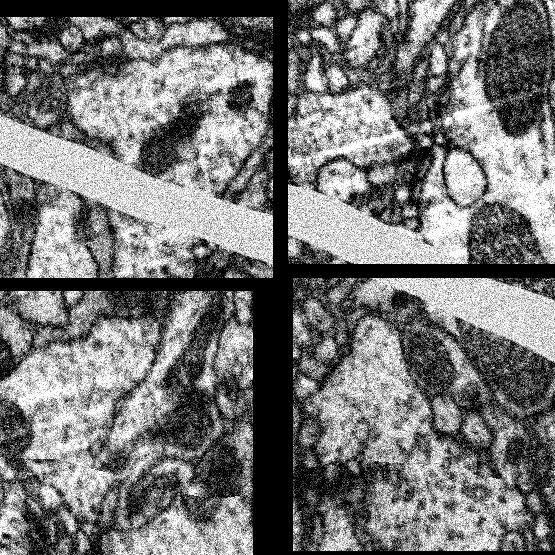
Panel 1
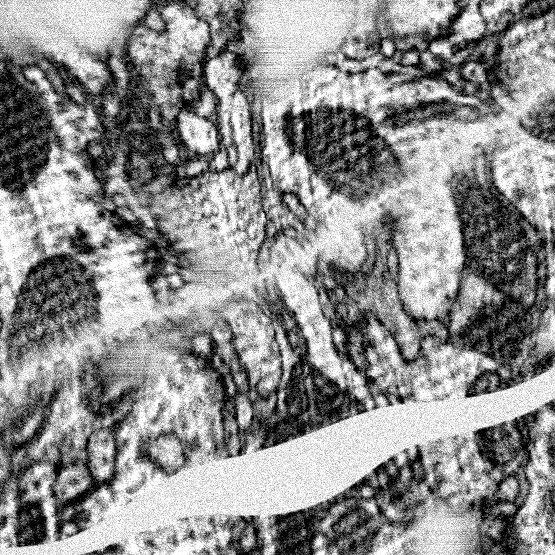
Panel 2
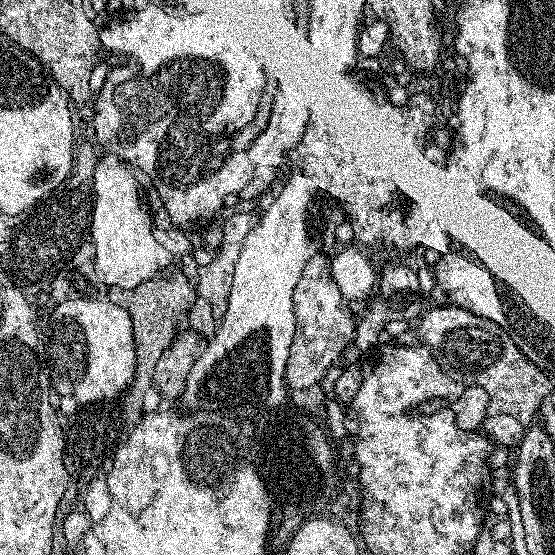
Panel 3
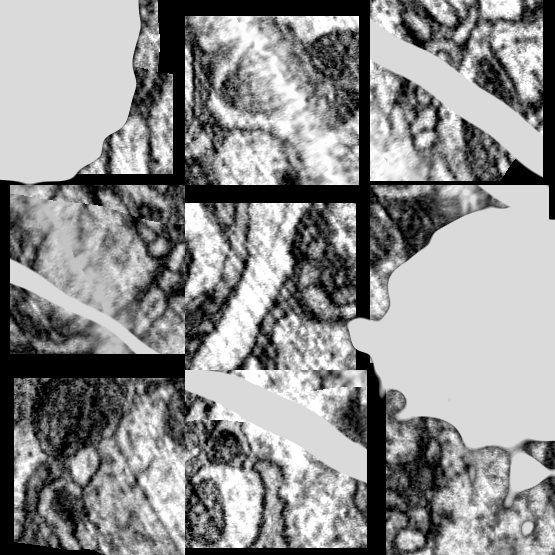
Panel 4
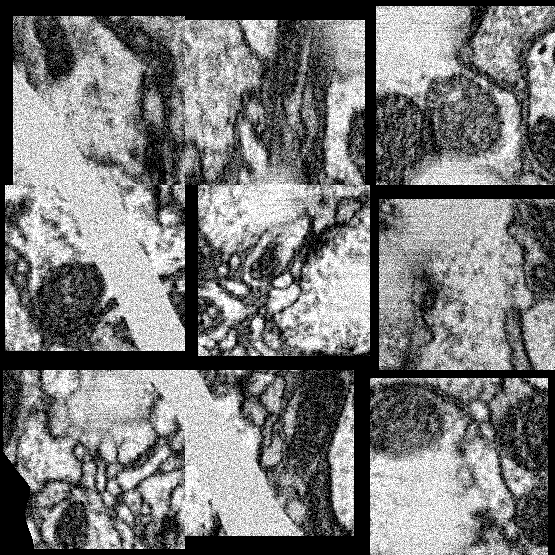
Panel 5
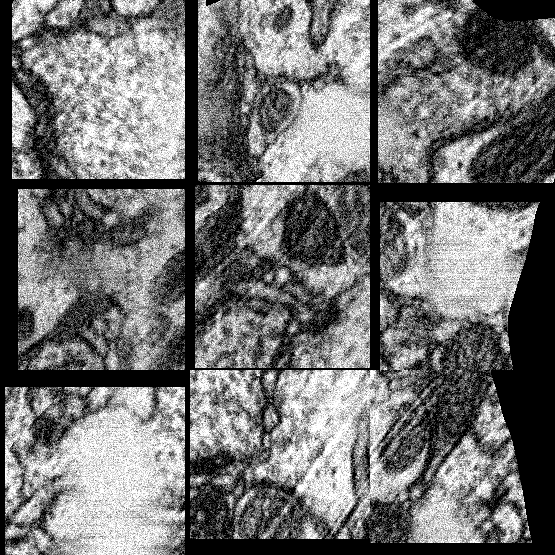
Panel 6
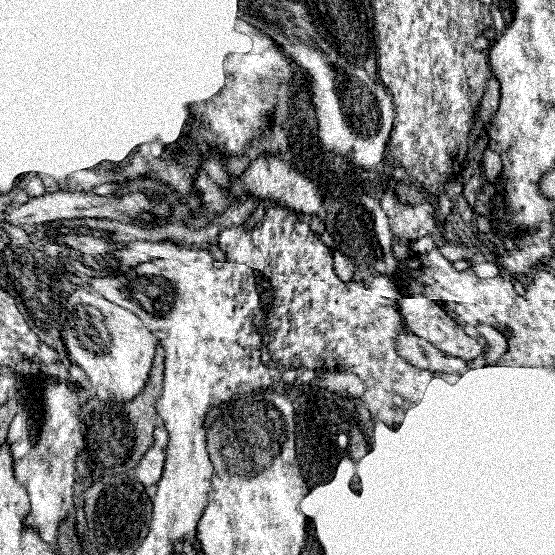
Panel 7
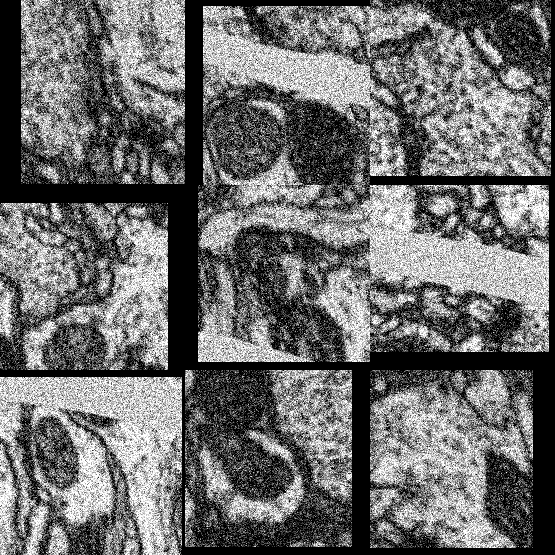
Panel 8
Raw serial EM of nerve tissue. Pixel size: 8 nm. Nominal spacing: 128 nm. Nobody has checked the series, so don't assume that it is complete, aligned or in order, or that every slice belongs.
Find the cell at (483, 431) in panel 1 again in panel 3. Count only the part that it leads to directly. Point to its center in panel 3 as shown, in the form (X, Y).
(508, 431)

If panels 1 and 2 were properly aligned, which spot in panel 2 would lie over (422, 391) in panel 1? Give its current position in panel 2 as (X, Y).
(120, 421)

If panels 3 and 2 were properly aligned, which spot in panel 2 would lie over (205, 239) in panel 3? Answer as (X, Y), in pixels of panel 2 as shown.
(338, 279)

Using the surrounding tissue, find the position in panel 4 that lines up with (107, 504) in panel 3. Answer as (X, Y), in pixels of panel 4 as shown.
(93, 473)

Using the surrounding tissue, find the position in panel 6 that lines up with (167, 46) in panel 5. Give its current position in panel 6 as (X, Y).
(57, 102)

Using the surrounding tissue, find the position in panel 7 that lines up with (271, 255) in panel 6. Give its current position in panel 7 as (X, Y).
(246, 154)

